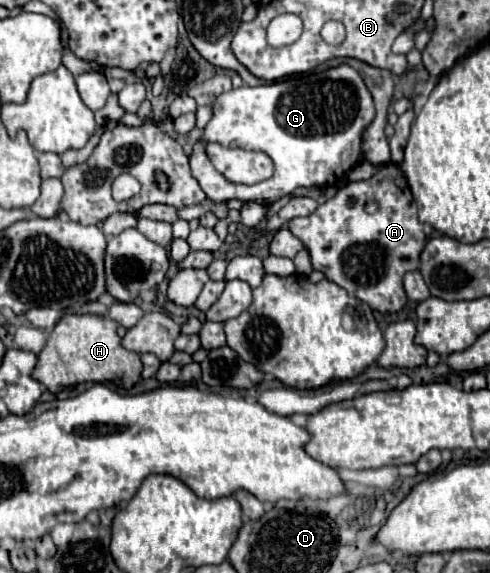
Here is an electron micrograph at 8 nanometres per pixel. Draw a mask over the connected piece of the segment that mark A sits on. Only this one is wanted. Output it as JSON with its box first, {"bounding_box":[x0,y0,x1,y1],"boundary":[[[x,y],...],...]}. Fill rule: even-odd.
{"bounding_box":[287,162,427,312],"boundary":[[[387,162],[379,166],[379,172],[365,182],[349,182],[345,184],[335,198],[321,204],[311,216],[293,218],[287,228],[295,238],[299,238],[305,250],[311,256],[313,270],[325,274],[327,280],[347,290],[349,296],[363,300],[371,310],[377,312],[399,312],[407,304],[407,296],[403,290],[403,274],[419,268],[419,252],[425,246],[427,234],[425,224],[417,220],[417,204],[411,196],[409,184],[397,164]],[[369,200],[377,200],[379,210],[375,214],[367,214],[365,204]]]}

